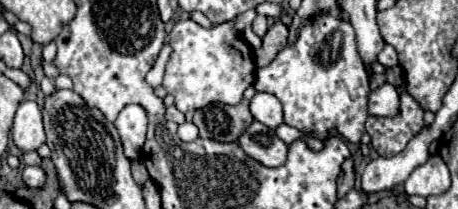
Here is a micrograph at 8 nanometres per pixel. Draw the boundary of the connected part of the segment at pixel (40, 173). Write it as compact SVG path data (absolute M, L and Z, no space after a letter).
M25 167L23 169L23 181L29 189L41 189L45 185L45 171L41 167Z

